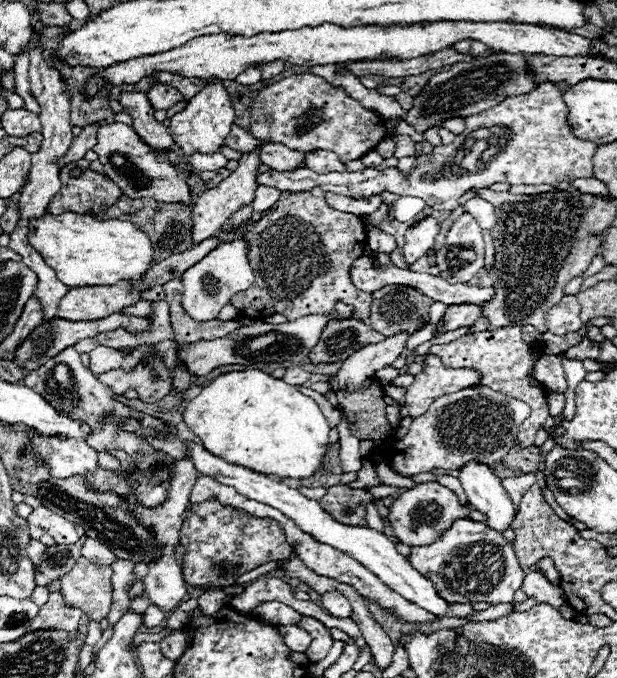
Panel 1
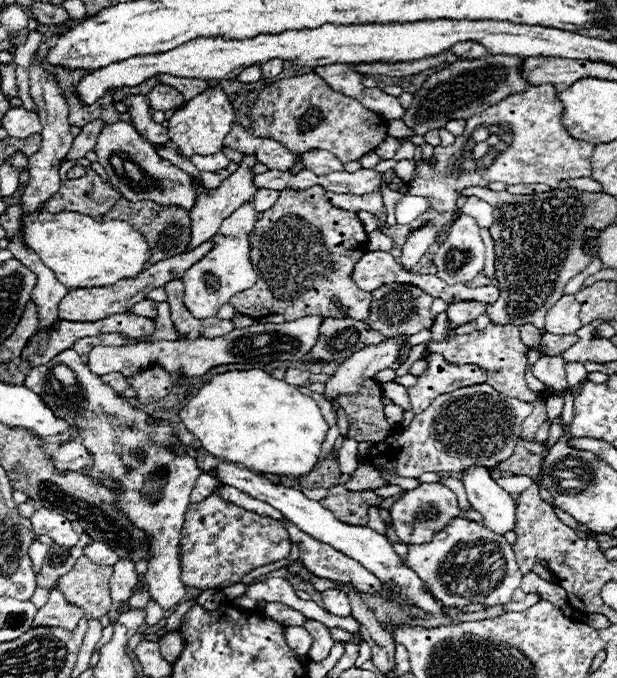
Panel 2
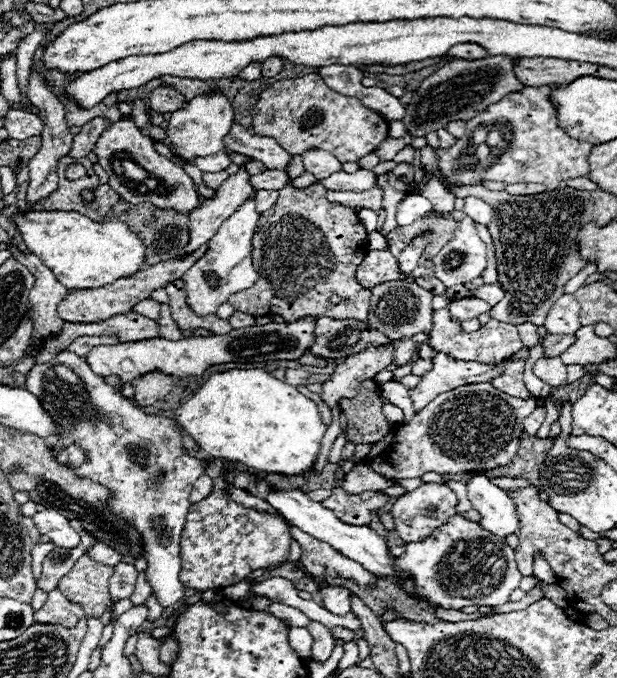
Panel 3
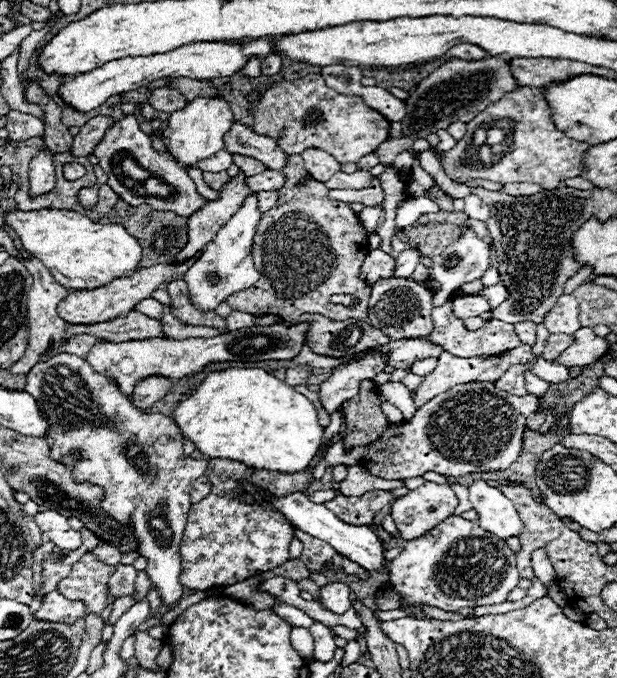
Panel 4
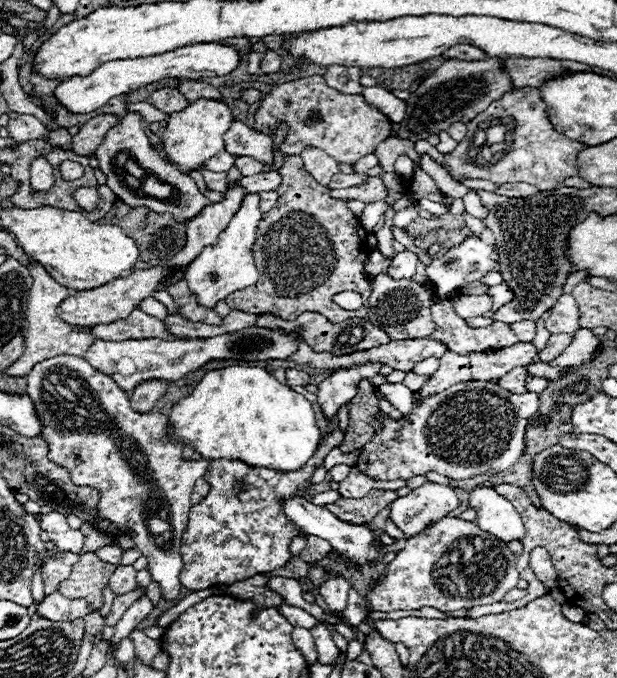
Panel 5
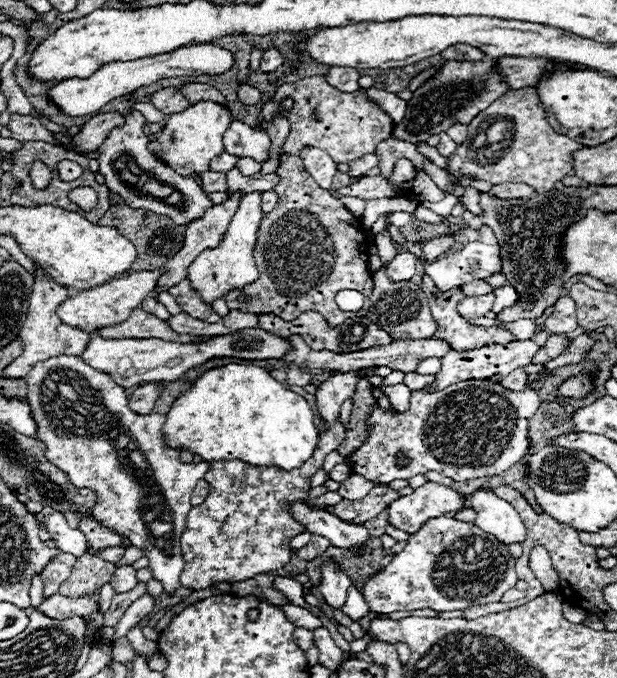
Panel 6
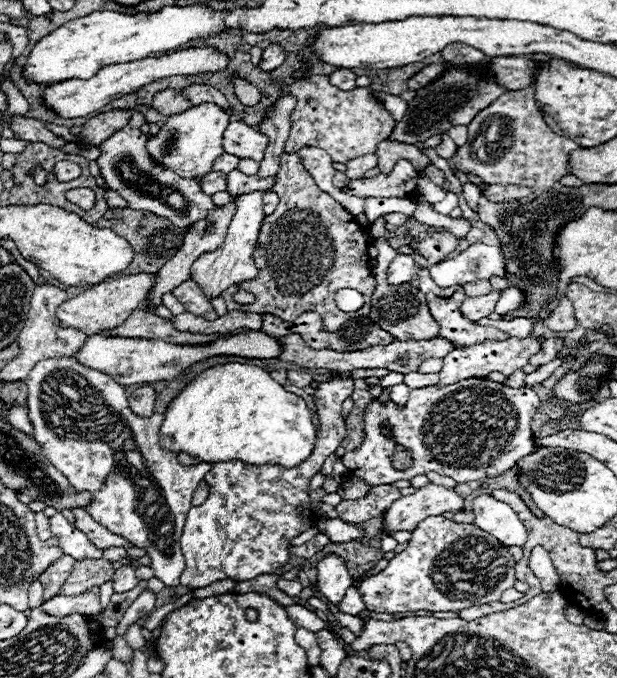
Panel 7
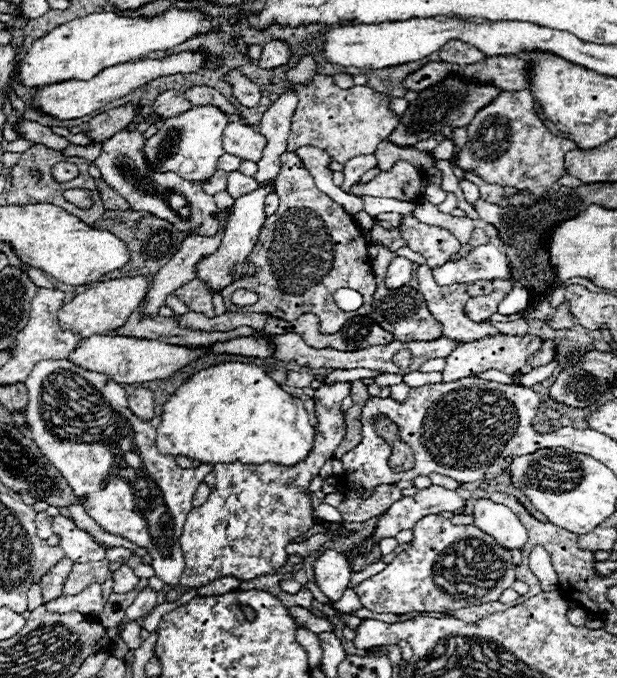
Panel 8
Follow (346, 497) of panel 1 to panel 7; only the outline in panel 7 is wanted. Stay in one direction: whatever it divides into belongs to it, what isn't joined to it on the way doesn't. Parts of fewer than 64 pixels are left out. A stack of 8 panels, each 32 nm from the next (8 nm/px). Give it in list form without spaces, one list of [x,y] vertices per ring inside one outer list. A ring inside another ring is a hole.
[[[376,486],[370,490],[370,494],[366,498],[358,498],[358,500],[342,500],[336,508],[336,512],[340,514],[340,518],[348,524],[358,524],[358,522],[366,522],[374,516],[380,516],[382,512],[386,512],[390,508],[390,504],[394,500],[400,498],[400,490],[394,486]]]

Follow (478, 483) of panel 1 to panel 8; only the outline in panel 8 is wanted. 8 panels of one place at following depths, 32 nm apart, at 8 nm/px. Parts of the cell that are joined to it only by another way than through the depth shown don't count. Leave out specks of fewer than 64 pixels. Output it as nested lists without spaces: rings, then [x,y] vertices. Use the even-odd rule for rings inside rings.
[[[480,498],[474,506],[474,526],[478,526],[482,532],[488,532],[496,542],[506,550],[522,550],[528,542],[528,532],[516,518],[516,514],[502,506],[494,504],[492,500]]]

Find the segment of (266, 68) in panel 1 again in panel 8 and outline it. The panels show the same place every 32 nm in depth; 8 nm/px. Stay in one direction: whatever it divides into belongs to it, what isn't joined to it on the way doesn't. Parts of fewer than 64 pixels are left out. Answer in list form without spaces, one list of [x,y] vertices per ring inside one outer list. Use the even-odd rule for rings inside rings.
[[[270,40],[262,48],[262,56],[258,60],[258,66],[264,68],[264,70],[272,70],[272,68],[278,68],[278,66],[286,64],[290,60],[290,56],[292,56],[292,52],[282,40]]]

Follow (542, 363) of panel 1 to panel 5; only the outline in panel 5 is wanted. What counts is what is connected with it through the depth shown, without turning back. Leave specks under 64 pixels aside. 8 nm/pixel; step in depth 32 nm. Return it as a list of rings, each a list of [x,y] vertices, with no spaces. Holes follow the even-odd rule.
[[[538,362],[538,364],[528,364],[526,370],[532,374],[532,376],[542,376],[546,380],[552,380],[552,378],[558,378],[560,376],[560,370],[562,368],[550,368],[546,362]]]

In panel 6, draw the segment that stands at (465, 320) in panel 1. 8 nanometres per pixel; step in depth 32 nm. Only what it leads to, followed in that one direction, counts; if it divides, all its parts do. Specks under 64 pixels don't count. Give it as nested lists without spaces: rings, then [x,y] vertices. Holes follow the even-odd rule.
[[[490,292],[490,294],[486,294],[486,296],[466,296],[466,298],[458,304],[458,312],[460,312],[460,316],[464,316],[466,320],[480,318],[480,316],[486,316],[488,312],[492,312],[494,300],[496,300],[496,294],[494,294],[494,292]]]

